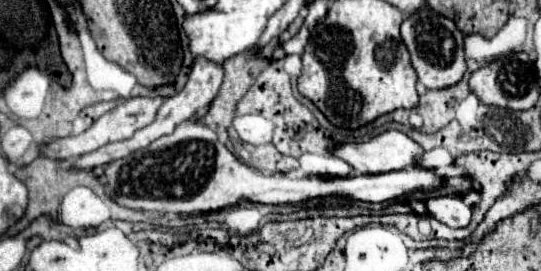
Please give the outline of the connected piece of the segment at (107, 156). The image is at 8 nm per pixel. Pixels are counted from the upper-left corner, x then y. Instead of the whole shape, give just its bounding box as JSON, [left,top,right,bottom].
[70,58,224,170]

